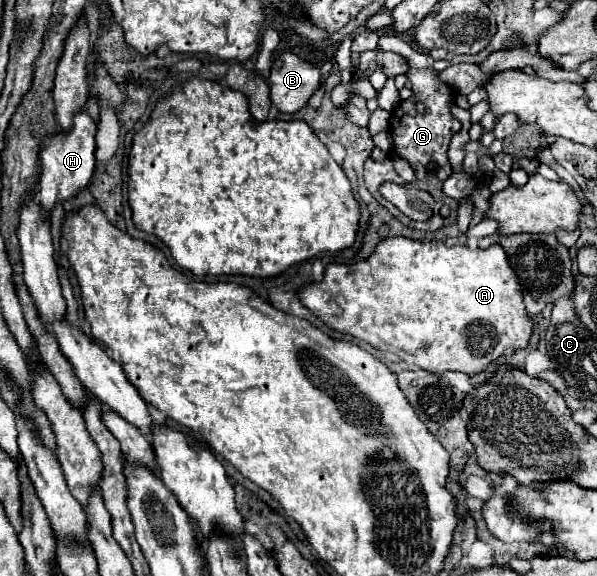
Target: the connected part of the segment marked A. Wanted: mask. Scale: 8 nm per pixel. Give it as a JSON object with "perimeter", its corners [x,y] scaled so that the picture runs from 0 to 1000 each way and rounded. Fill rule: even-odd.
{"perimeter":[[[650,411],[630,425],[616,450],[566,464],[553,457],[543,484],[506,498],[499,516],[553,571],[613,592],[626,606],[650,609],[670,627],[720,648],[804,648],[838,616],[858,616],[864,606],[881,602],[891,578],[891,554],[878,547],[874,498],[868,498],[838,425],[784,432],[781,425],[750,429],[737,418],[704,422],[683,411]]]}

